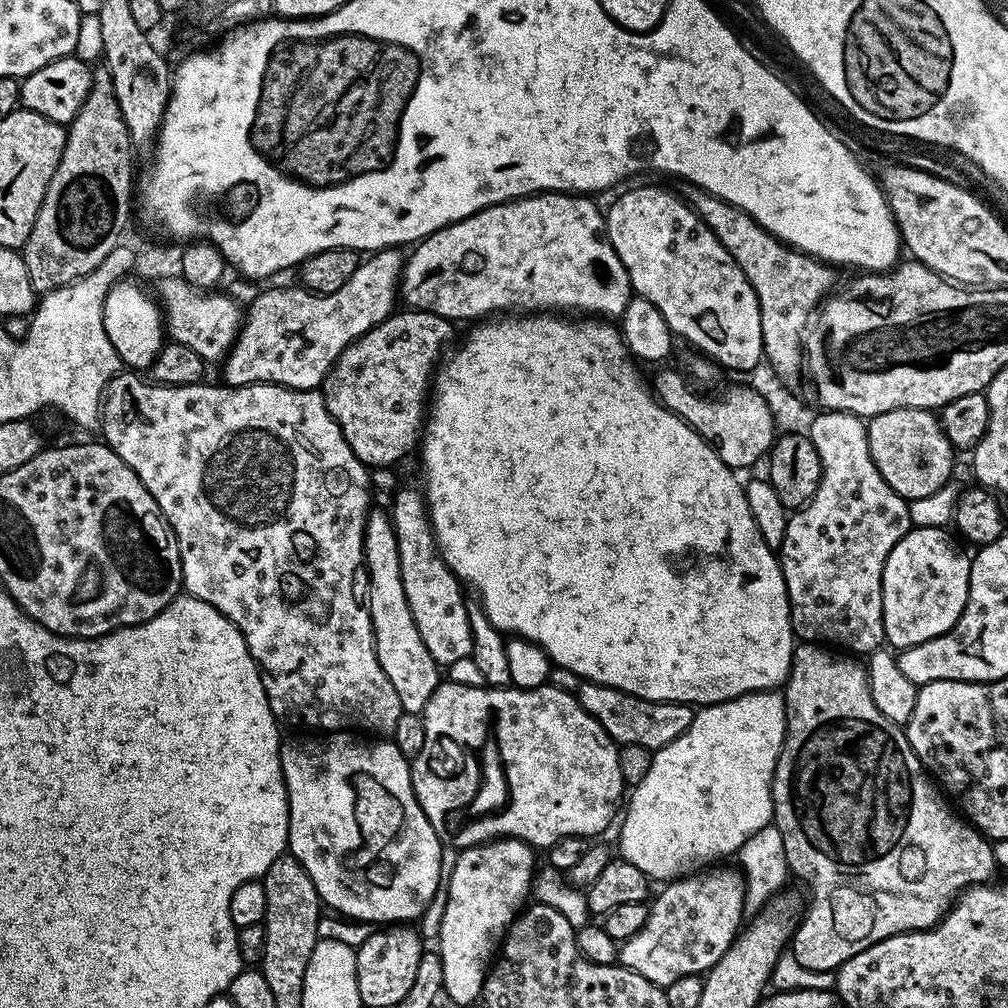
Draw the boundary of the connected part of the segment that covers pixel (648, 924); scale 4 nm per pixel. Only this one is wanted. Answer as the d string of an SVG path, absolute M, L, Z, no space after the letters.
M718 868L710 872L700 872L697 876L685 875L665 883L668 885L657 894L656 901L655 896L651 901L642 930L638 930L638 934L619 945L619 963L632 972L642 974L642 978L648 979L651 984L661 986L667 986L683 976L700 976L707 973L708 969L714 967L722 958L722 954L726 954L726 950L741 931L742 921L745 919L745 880L743 875L733 868Z

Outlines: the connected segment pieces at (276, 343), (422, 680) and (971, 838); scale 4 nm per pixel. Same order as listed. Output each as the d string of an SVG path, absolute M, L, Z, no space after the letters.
M399 247L381 248L361 259L350 282L334 290L334 294L320 296L303 286L272 288L262 293L243 313L240 332L222 361L223 383L234 388L247 384L280 384L283 388L297 390L319 389L342 350L392 315L398 304L398 289L400 277L404 275L405 259L405 253Z
M373 507L368 513L368 521L364 527L364 559L362 564L366 569L366 580L368 576L368 600L366 596L366 607L370 614L370 618L372 619L372 633L376 639L376 657L380 663L380 668L382 670L386 670L386 678L390 678L390 686L394 686L394 690L398 694L398 702L400 703L401 709L403 709L405 713L423 713L426 702L430 702L430 698L434 694L434 690L442 682L442 676L440 676L441 669L434 662L434 658L430 658L430 650L426 650L426 642L422 642L422 634L418 634L418 626L414 626L414 614L410 614L410 602L406 602L406 590L402 590L402 566L398 562L398 542L396 541L396 531L392 525L391 515L389 515L385 509L383 512L382 509Z
M800 642L792 653L792 665L788 678L782 685L786 727L784 744L780 747L780 757L776 760L776 769L772 775L772 806L774 809L774 825L781 831L783 845L786 850L788 871L793 877L804 883L808 891L808 909L803 909L799 917L795 933L790 941L790 952L798 960L800 967L814 972L835 973L846 961L854 958L854 954L862 954L870 946L882 942L891 936L903 932L921 932L934 928L943 920L949 908L953 907L956 897L966 888L975 884L986 884L998 872L996 849L987 836L972 827L963 815L954 811L953 805L946 799L945 793L934 783L920 759L910 746L905 729L901 725L890 722L878 706L874 706L874 698L870 698L868 674L863 663L860 664L855 655L821 646L816 642Z

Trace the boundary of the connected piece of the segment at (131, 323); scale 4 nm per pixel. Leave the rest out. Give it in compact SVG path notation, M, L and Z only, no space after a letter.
M125 278L119 284L113 284L104 299L106 338L110 338L110 346L114 346L121 365L128 370L151 369L154 358L166 343L166 324L161 309L157 301L149 296L132 278Z

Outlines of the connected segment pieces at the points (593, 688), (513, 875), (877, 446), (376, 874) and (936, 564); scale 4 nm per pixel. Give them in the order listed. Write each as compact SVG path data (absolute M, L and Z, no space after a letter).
M584 682L574 695L580 701L582 710L586 710L586 714L590 714L590 718L594 718L598 726L606 730L608 737L620 746L633 744L653 750L666 746L677 740L687 730L694 715L693 705L679 704L669 700L638 698L614 686Z
M501 838L489 840L473 848L465 848L459 853L456 865L452 868L452 877L447 877L448 901L444 904L444 913L440 916L440 945L438 951L442 958L442 978L445 997L449 996L456 1004L472 1004L481 999L484 979L488 977L490 965L504 942L504 936L512 921L520 915L529 899L537 871L537 853L531 844L524 840Z
M927 408L886 410L867 421L870 454L886 482L902 499L914 501L934 494L952 477L952 443L942 430L937 413Z
M345 730L342 732L334 732L331 733L327 737L328 741L324 740L315 740L315 735L308 734L305 740L288 740L285 739L283 743L280 745L280 765L282 766L282 770L284 771L284 785L286 786L286 790L288 791L288 848L290 849L291 855L296 857L296 861L301 864L302 867L310 874L310 878L314 882L314 886L318 890L318 894L320 895L321 901L325 905L328 904L333 908L336 912L341 912L344 916L353 916L356 920L369 920L370 923L376 924L372 926L392 926L397 922L416 922L412 920L416 920L420 915L423 914L424 911L427 910L428 907L432 904L432 899L436 896L436 891L441 891L442 888L442 876L440 880L440 851L442 851L442 845L440 843L440 839L438 838L438 834L434 830L434 826L430 826L430 822L426 818L426 814L422 810L422 806L418 802L418 798L414 794L414 786L412 785L412 770L410 767L409 757L404 757L404 752L399 748L396 744L391 744L391 739L388 738L365 738L360 734L353 734L351 731Z
M913 527L886 558L882 574L882 614L884 639L893 644L893 649L912 648L949 632L966 606L972 561L969 553L964 553L952 541L953 533L949 532L944 528Z

